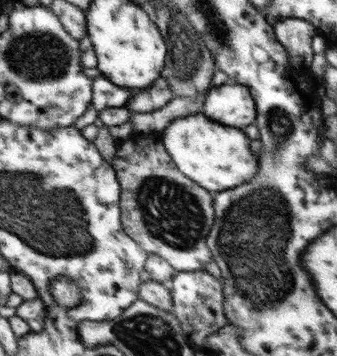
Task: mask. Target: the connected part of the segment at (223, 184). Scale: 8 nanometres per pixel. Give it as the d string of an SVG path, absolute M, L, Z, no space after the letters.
M193 114L173 119L162 132L166 149L181 173L210 192L237 188L259 173L259 158L249 148L251 139L243 129L221 125L203 114Z

